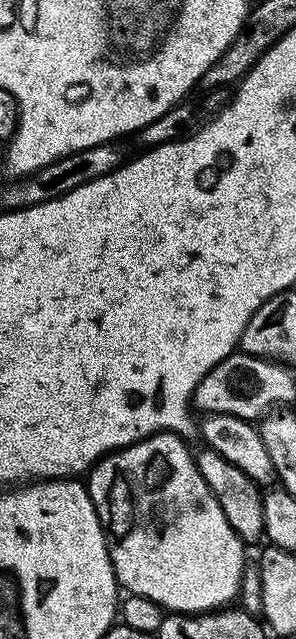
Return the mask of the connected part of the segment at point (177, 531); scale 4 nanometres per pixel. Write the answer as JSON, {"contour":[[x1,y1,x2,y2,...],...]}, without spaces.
{"contour":[[161,433,146,437,129,447,123,447,121,451,110,451,92,466,91,471,87,472,86,486,94,501,94,509,98,513,100,524,104,527,104,536,108,542,108,552,110,553,112,568,116,574,117,584,123,590,125,587,125,592,128,595,146,597,157,603,159,607,163,607,165,612,199,615,227,608,231,604,228,602,231,599,233,602,239,596,240,582,246,566,246,560,244,560,246,543,245,540,238,537,238,533,234,533,234,529,230,529,230,521,226,521,226,513,222,513,222,505,218,505,218,497,214,497,214,493,210,493,210,485,206,485,202,473,198,473,193,452,191,450,188,452,187,445,180,439,183,438,176,433]]}

